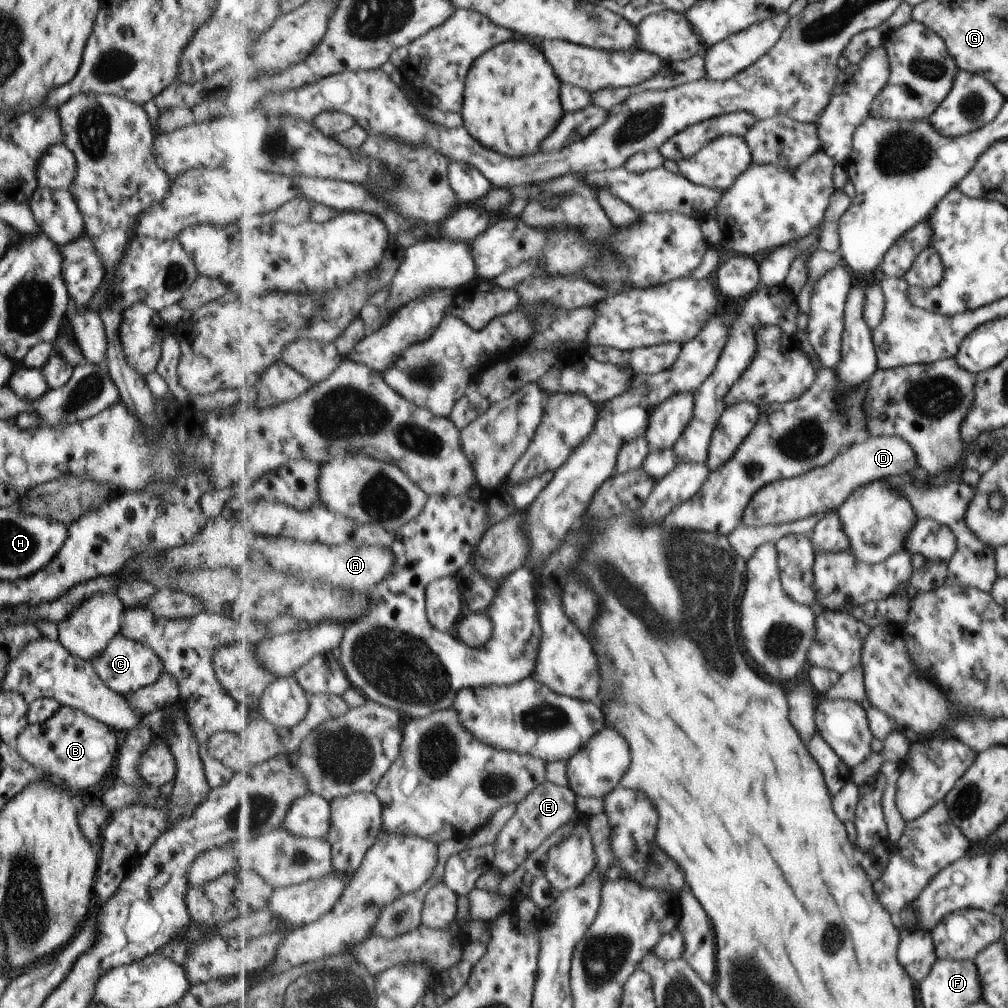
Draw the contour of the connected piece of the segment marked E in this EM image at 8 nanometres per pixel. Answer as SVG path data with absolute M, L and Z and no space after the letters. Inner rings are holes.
M545 782L538 786L525 800L518 804L517 812L499 833L494 844L496 856L494 866L504 875L515 872L531 852L535 852L549 836L565 826L577 812L578 797L569 787L558 786L553 782Z

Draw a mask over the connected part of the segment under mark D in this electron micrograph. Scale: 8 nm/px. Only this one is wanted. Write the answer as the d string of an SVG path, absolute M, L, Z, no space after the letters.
M868 435L863 440L841 452L827 466L810 470L792 479L765 484L755 492L743 512L745 526L760 527L792 523L813 515L834 511L842 506L859 487L881 479L900 479L917 466L914 449L903 437L876 437Z

